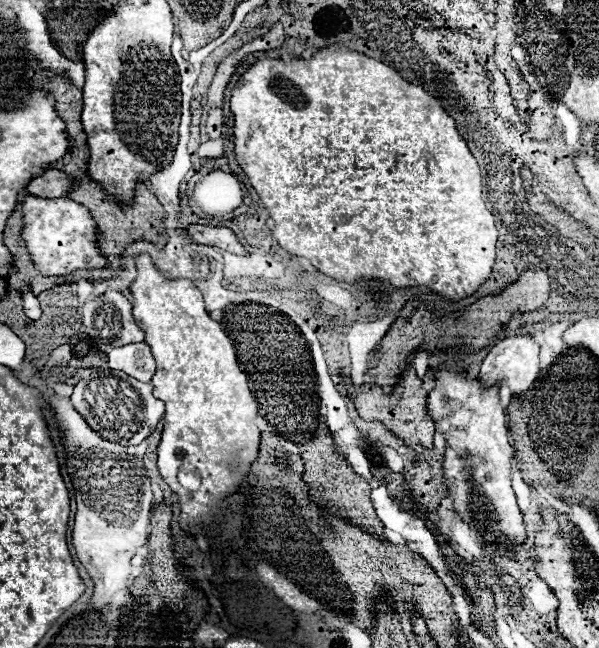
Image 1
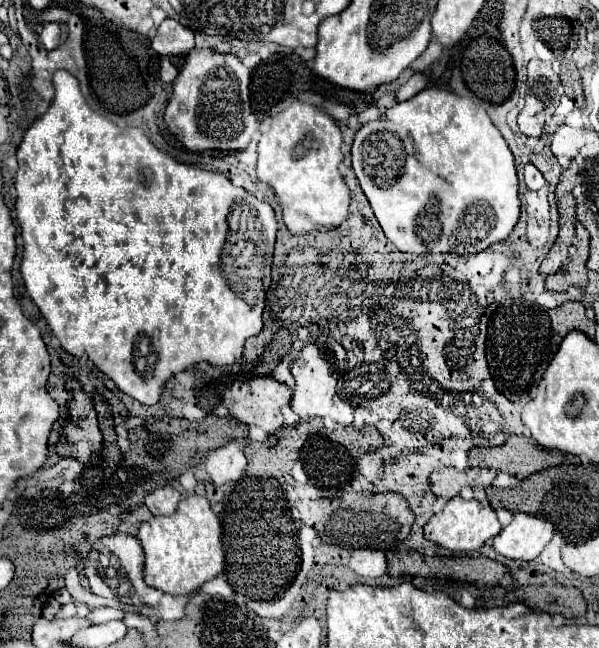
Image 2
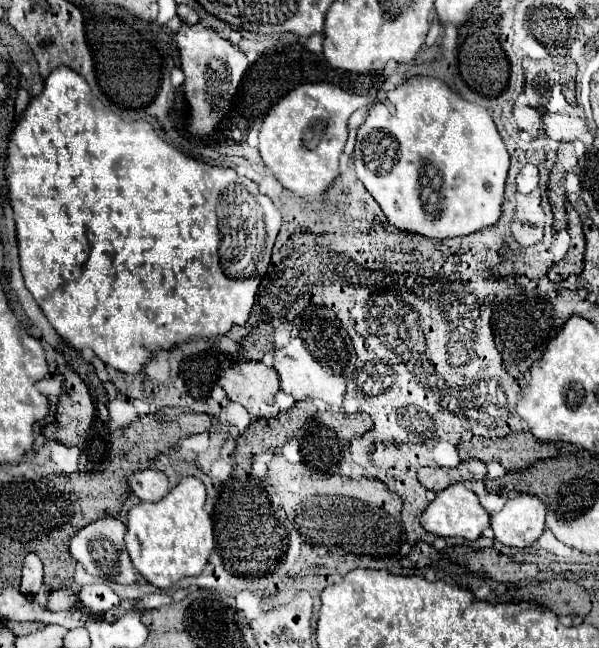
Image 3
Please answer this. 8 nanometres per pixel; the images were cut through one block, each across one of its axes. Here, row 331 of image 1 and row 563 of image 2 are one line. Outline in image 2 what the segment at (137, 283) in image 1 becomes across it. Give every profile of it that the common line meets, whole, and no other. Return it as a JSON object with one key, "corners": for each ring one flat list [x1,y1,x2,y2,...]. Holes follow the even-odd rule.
{"corners":[[188,494,178,502,178,510,170,516,154,516,148,522,138,524,138,538,144,548,144,580,148,586,158,588,172,596,188,596,196,592,204,580,216,576,224,568,224,550,222,550,222,528,218,516,212,512,208,500,198,494]]}

